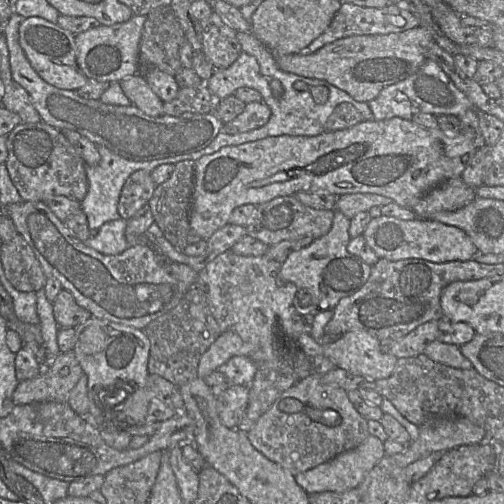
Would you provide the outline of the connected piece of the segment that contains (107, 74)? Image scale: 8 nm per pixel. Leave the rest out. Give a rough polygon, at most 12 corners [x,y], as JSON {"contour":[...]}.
{"contour":[[145,16],[75,34],[88,79],[113,82],[139,71]]}

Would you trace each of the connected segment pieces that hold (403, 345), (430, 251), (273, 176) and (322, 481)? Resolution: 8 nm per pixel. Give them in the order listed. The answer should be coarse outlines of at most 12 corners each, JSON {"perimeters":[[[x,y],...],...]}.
{"perimeters":[[[439,321],[419,325],[389,347],[415,357],[438,338]],[[381,215],[363,236],[379,258],[467,261],[462,229]],[[399,117],[195,161],[190,226],[299,191],[413,210],[461,177],[462,132]],[[370,434],[295,480],[308,495],[358,487],[385,455]]]}

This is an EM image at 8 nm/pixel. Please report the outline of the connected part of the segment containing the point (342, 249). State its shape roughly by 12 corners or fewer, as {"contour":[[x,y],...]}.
{"contour":[[350,219],[289,254],[281,276],[332,310],[372,266],[348,251]]}

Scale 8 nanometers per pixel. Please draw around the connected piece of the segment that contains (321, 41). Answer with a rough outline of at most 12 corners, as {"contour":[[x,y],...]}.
{"contour":[[343,2],[328,28],[300,54],[341,38],[387,35],[419,25],[397,4]]}

